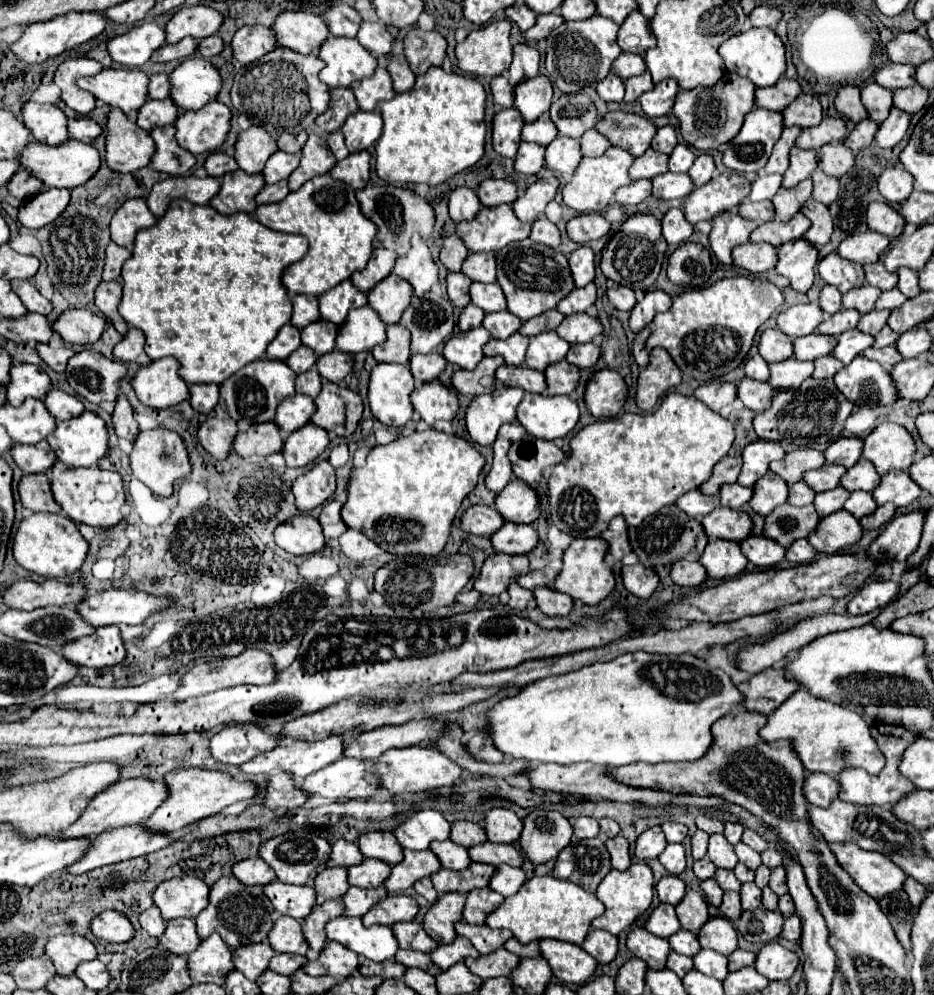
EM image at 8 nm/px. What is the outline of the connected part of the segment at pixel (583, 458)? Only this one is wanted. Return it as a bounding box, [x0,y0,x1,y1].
[548,392,734,538]

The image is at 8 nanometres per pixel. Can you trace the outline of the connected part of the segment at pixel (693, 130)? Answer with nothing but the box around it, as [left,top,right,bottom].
[674,74,756,152]

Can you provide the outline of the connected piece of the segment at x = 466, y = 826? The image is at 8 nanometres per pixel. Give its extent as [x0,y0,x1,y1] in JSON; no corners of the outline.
[450,820,488,848]

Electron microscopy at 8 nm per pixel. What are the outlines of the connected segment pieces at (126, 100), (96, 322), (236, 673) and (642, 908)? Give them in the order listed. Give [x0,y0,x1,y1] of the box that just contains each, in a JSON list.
[[78,68,148,120],[52,308,106,346],[174,650,276,702],[592,864,654,934]]

